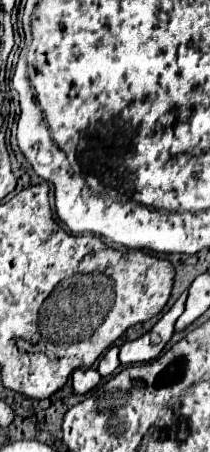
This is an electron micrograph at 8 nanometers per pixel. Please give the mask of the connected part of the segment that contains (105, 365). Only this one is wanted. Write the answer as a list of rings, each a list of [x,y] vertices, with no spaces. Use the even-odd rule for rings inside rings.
[[[112,345],[112,347],[106,351],[106,355],[100,359],[100,363],[98,363],[98,373],[100,373],[102,377],[108,377],[108,375],[112,375],[118,367],[120,367],[118,347]]]

